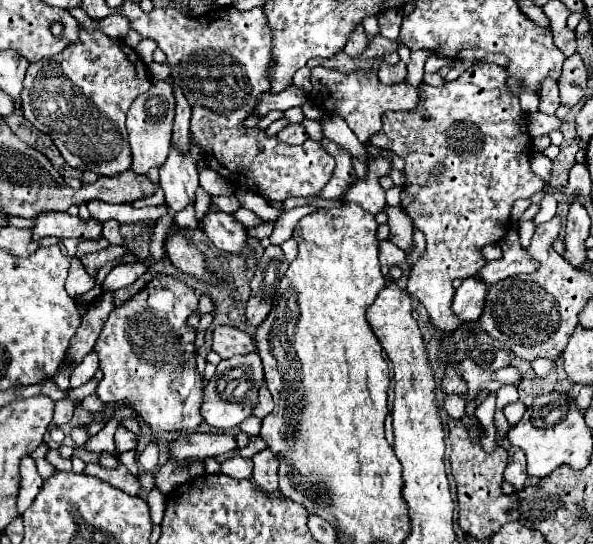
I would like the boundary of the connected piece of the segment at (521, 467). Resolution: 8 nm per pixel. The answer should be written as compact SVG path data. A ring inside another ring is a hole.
M503 440L503 442L499 442L507 452L511 452L513 454L513 460L511 460L511 464L505 468L505 480L509 482L509 484L513 484L515 486L515 490L523 490L525 488L525 482L527 482L527 472L525 472L525 456L523 456L523 452L521 450L517 450L517 448L513 448L511 444L509 444L509 440Z

